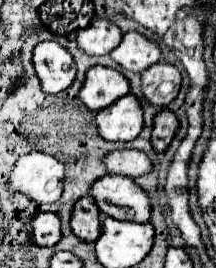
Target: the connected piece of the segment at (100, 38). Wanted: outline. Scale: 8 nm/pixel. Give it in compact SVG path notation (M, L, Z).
M94 19L86 29L80 29L76 33L78 49L86 51L88 55L108 55L122 39L122 31L106 21L106 19Z

